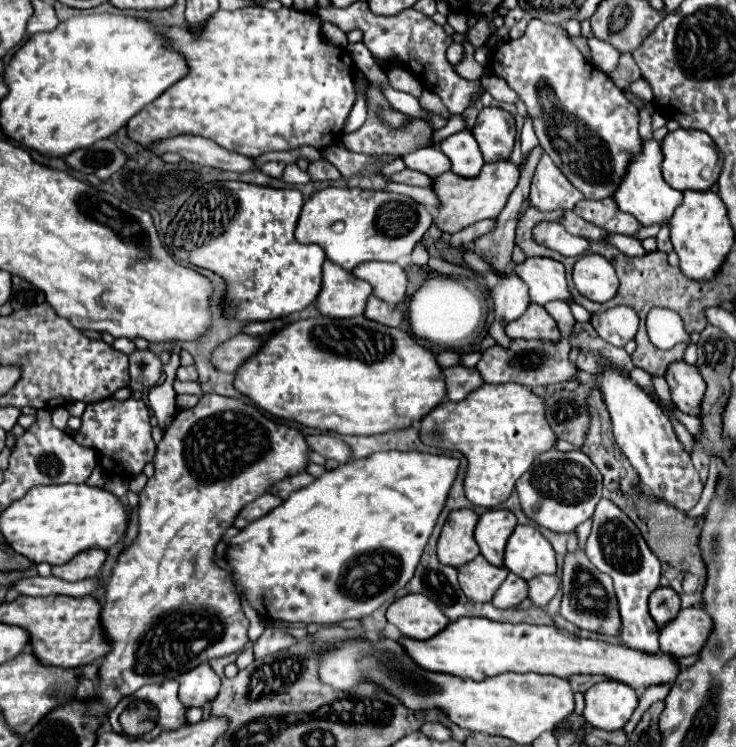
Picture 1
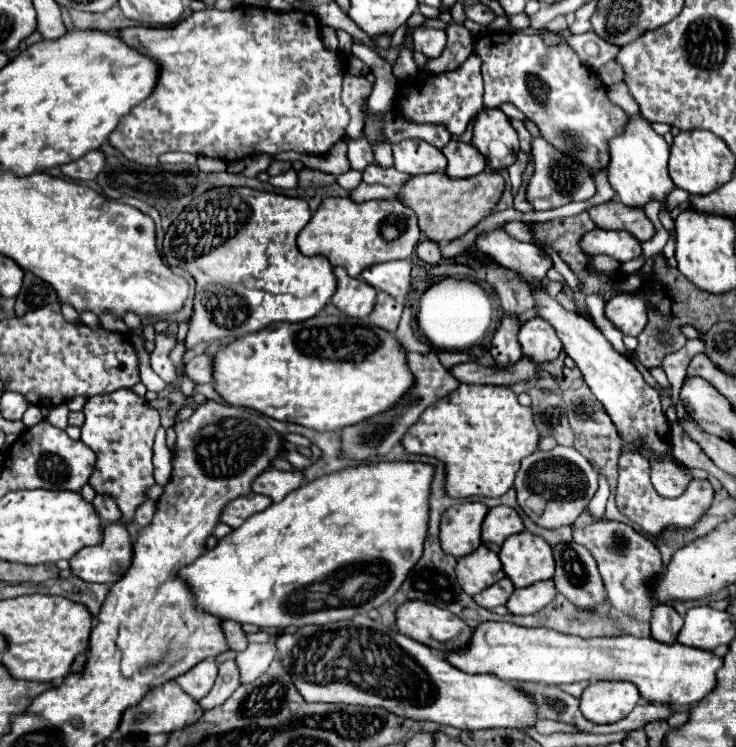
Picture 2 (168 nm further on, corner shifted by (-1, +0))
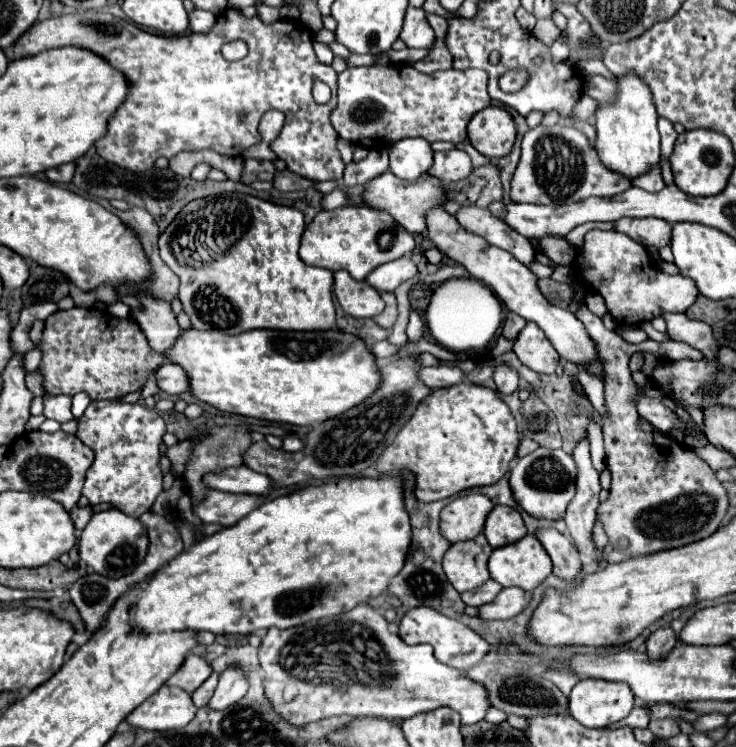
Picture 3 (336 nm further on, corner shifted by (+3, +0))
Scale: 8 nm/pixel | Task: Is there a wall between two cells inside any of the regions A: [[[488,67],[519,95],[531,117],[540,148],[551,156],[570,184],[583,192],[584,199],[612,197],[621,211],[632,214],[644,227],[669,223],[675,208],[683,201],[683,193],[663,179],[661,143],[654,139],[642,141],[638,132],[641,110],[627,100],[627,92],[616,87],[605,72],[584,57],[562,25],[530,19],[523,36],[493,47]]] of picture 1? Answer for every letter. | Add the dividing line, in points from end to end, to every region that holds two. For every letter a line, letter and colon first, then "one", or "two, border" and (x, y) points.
A: two, border (642, 141), (640, 148), (626, 165), (621, 181), (612, 197)

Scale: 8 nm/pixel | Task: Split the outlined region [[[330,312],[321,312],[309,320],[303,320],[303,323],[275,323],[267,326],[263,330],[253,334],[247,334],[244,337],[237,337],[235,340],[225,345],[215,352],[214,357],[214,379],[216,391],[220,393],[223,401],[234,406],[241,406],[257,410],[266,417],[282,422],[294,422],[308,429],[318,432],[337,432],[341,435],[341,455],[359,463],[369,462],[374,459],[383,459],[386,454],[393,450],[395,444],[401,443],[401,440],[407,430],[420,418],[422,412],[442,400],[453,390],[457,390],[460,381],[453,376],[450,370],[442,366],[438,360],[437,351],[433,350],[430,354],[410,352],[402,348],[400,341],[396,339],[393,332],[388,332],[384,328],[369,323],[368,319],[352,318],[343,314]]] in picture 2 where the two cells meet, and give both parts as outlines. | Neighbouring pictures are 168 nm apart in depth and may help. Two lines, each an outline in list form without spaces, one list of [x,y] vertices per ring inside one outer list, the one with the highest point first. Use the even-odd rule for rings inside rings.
[[[321,312],[309,320],[303,320],[303,323],[271,324],[271,326],[267,326],[259,332],[247,334],[244,337],[237,337],[232,343],[217,350],[215,355],[213,355],[215,371],[213,381],[216,384],[216,391],[220,393],[223,401],[230,405],[257,410],[259,413],[274,420],[294,422],[294,424],[300,424],[300,426],[305,426],[318,432],[337,432],[339,434],[348,426],[360,424],[360,422],[364,422],[364,420],[368,420],[372,416],[394,408],[397,402],[402,400],[402,397],[406,396],[407,392],[410,392],[415,385],[415,376],[412,375],[412,371],[408,367],[407,353],[402,348],[400,341],[396,339],[393,332],[388,332],[384,328],[372,325],[368,319],[352,318],[338,313],[334,313],[336,316],[328,316],[331,314],[330,312]]]
[[[433,350],[430,354],[410,352],[407,353],[408,367],[415,376],[415,385],[406,396],[402,397],[394,408],[370,417],[360,424],[353,424],[344,428],[341,435],[341,455],[359,463],[369,462],[374,459],[383,459],[386,454],[393,450],[395,444],[401,440],[407,430],[420,418],[422,412],[442,400],[453,390],[457,390],[460,381],[453,376],[450,370],[442,366],[438,360],[437,351]]]

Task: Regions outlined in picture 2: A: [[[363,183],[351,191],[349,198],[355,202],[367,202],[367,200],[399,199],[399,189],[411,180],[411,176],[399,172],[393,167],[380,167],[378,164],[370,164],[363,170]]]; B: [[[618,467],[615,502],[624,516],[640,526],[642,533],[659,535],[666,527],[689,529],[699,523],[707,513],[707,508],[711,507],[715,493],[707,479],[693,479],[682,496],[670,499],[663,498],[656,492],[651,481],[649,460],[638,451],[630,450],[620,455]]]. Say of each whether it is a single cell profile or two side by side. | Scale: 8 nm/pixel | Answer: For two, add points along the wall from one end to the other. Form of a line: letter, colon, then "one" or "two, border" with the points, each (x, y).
A: two, border (363, 183), (376, 183), (399, 188)
B: one

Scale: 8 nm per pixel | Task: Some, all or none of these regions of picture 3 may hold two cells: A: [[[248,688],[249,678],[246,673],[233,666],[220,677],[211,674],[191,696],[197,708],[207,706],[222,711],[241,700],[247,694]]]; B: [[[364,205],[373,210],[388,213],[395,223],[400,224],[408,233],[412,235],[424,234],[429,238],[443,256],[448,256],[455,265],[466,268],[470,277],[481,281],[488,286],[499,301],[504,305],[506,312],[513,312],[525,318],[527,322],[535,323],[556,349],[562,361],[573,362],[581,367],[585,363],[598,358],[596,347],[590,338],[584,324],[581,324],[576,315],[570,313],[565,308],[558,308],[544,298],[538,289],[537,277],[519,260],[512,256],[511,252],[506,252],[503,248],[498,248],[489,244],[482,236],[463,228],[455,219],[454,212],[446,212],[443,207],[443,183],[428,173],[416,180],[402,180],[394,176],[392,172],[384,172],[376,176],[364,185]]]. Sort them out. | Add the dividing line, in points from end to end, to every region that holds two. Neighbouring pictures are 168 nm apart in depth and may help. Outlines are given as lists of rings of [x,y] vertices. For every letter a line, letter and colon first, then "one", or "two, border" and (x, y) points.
A: two, border (219, 677), (213, 691), (207, 705)
B: two, border (440, 206), (435, 205), (425, 214), (424, 232)

